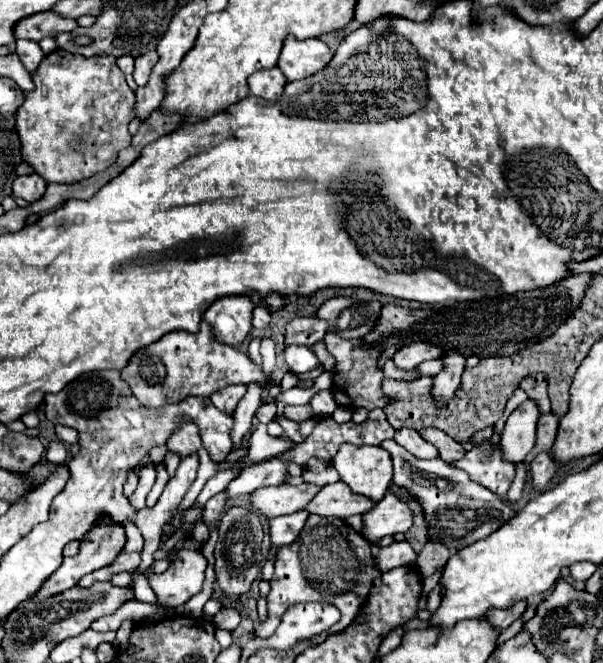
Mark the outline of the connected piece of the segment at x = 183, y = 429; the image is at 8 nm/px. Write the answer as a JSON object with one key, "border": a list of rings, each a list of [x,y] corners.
{"border":[[[181,422],[179,428],[173,432],[173,436],[167,440],[167,450],[177,454],[179,458],[187,458],[195,454],[201,448],[199,428],[193,422]]]}

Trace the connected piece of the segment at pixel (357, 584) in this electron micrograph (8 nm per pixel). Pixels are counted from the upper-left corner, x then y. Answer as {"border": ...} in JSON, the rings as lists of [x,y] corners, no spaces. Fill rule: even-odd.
{"border":[[[309,516],[299,538],[277,550],[275,574],[271,578],[271,592],[267,596],[269,618],[255,628],[257,638],[269,638],[281,624],[283,612],[299,602],[323,602],[339,608],[345,626],[351,624],[359,606],[369,596],[373,582],[383,572],[377,568],[371,544],[341,518]]]}

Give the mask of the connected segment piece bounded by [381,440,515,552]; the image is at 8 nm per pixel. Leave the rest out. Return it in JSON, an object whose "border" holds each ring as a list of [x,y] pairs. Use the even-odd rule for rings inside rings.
{"border":[[[385,440],[381,446],[391,454],[395,470],[393,482],[407,490],[421,504],[423,518],[427,522],[427,536],[431,542],[441,542],[451,552],[455,552],[481,538],[487,538],[515,516],[515,510],[509,504],[505,504],[485,486],[469,480],[465,472],[453,468],[451,464],[439,458],[419,460],[395,440]]]}

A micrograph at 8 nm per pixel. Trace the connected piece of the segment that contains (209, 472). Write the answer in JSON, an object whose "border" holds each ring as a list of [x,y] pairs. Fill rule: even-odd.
{"border":[[[201,448],[201,452],[197,452],[199,454],[199,472],[197,472],[197,480],[191,484],[191,488],[189,488],[189,492],[185,494],[185,498],[183,498],[183,502],[181,502],[181,506],[173,512],[173,516],[177,514],[177,512],[181,512],[181,510],[185,510],[185,508],[189,508],[193,502],[195,502],[195,498],[199,496],[199,492],[203,490],[203,486],[205,486],[205,482],[209,480],[209,478],[213,478],[213,474],[217,474],[219,472],[219,468],[217,468],[217,464],[213,464],[211,462],[211,458],[207,456],[207,452],[205,452],[205,448]]]}

